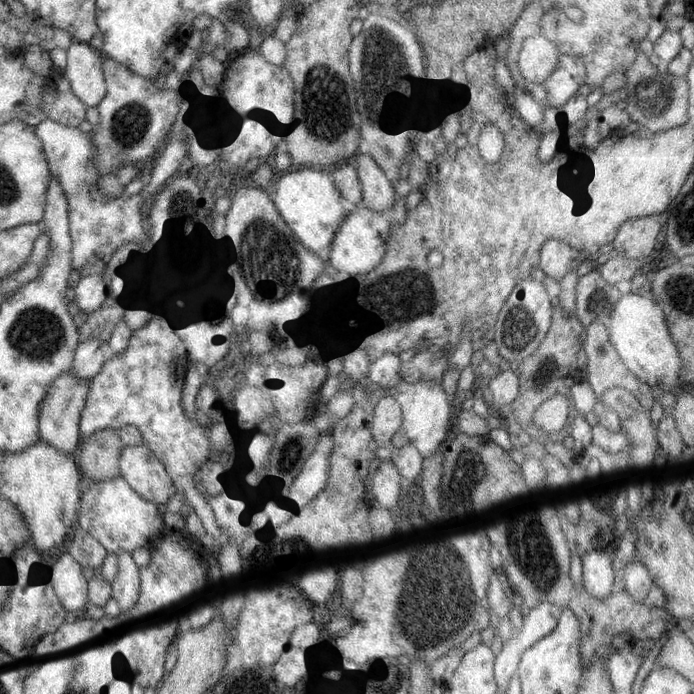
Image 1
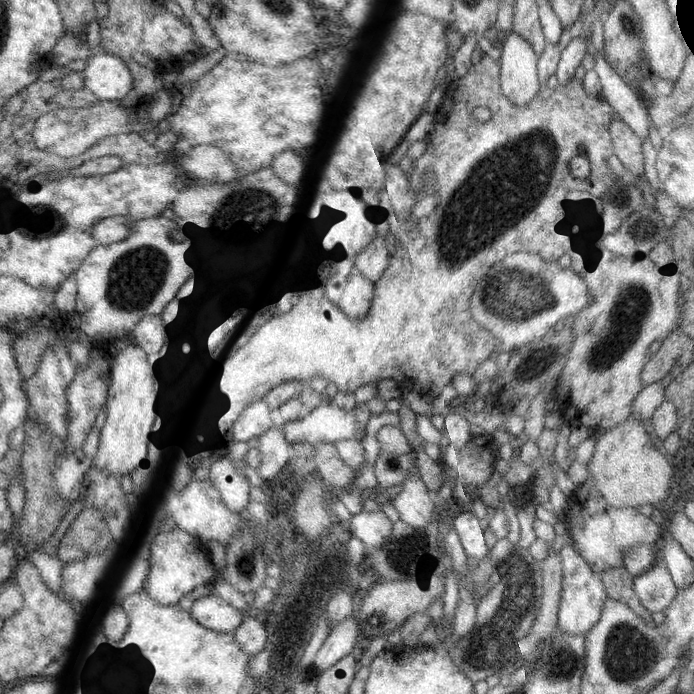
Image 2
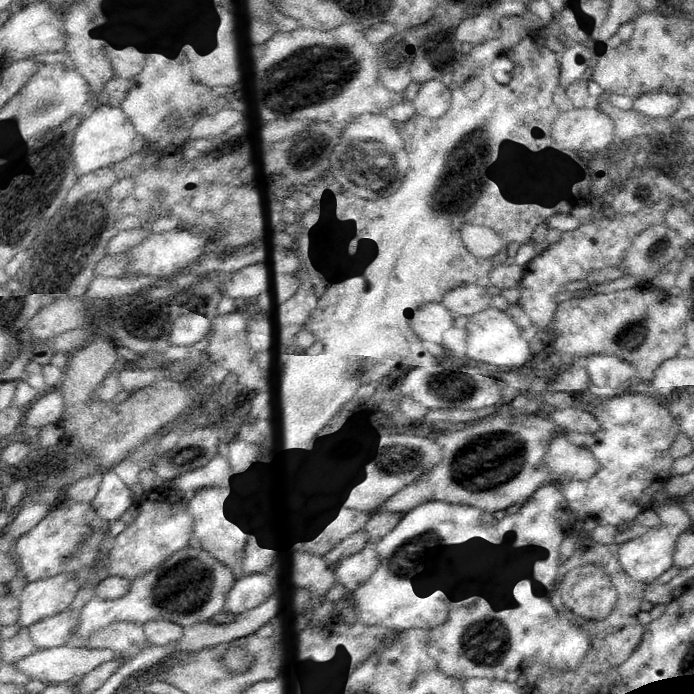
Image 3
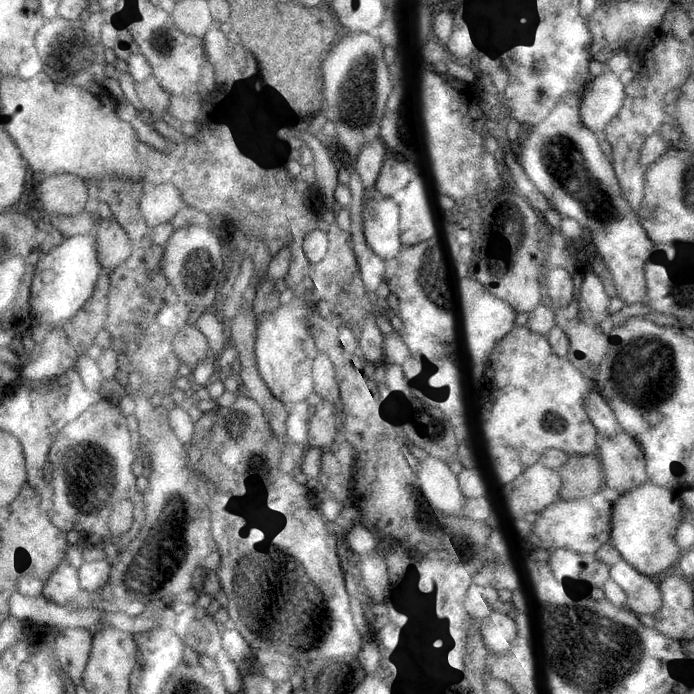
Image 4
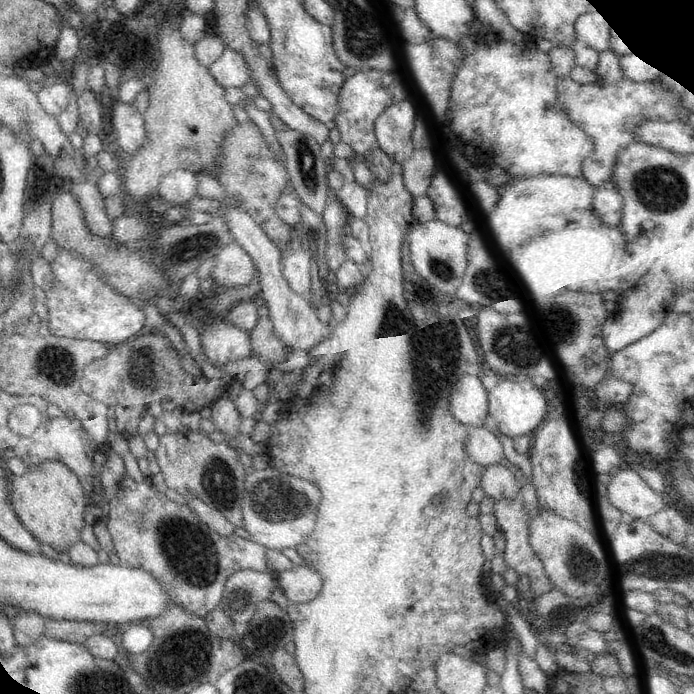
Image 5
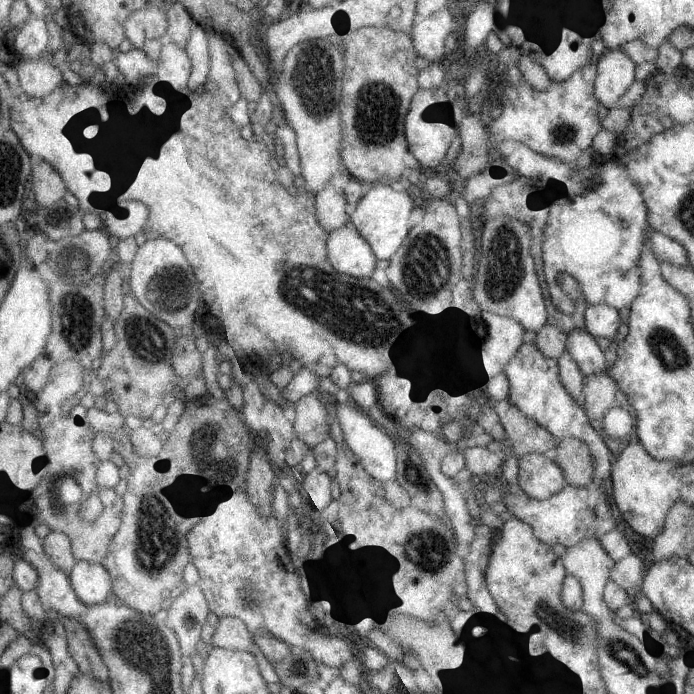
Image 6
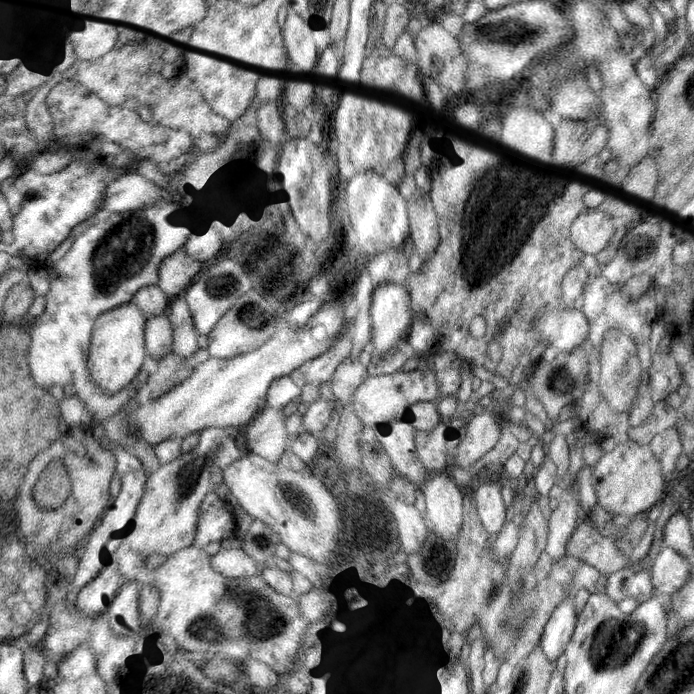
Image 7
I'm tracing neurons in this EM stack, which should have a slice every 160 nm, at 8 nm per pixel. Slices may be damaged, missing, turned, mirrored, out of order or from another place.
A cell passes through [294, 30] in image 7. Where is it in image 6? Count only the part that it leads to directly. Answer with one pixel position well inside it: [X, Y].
[429, 34]

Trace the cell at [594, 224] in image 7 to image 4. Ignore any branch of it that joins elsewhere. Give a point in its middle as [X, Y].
[160, 204]

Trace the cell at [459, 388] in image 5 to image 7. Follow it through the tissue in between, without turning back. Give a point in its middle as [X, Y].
[392, 313]

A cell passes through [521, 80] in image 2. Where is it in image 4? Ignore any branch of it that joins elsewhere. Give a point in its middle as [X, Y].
[193, 16]

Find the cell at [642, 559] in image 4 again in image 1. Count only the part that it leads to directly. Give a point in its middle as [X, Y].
[44, 487]

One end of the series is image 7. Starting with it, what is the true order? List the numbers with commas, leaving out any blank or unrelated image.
7, 2, 3, 5, 6, 1, 4

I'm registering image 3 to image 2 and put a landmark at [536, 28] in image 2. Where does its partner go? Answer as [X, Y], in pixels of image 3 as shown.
[601, 103]

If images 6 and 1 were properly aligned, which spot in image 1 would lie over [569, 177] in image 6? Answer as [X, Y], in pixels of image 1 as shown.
[132, 161]

